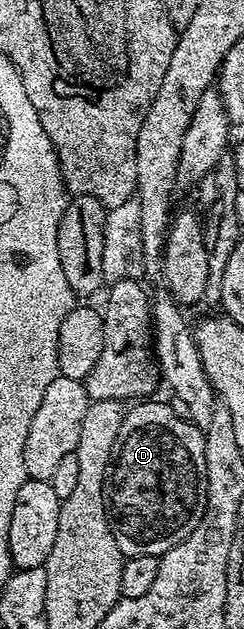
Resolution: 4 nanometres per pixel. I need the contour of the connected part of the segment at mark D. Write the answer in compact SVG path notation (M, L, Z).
M140 401L124 413L118 441L114 441L112 461L104 482L104 502L108 508L108 522L112 524L114 541L125 557L129 555L166 554L202 521L206 501L206 445L204 433L190 419L178 417L167 402Z

